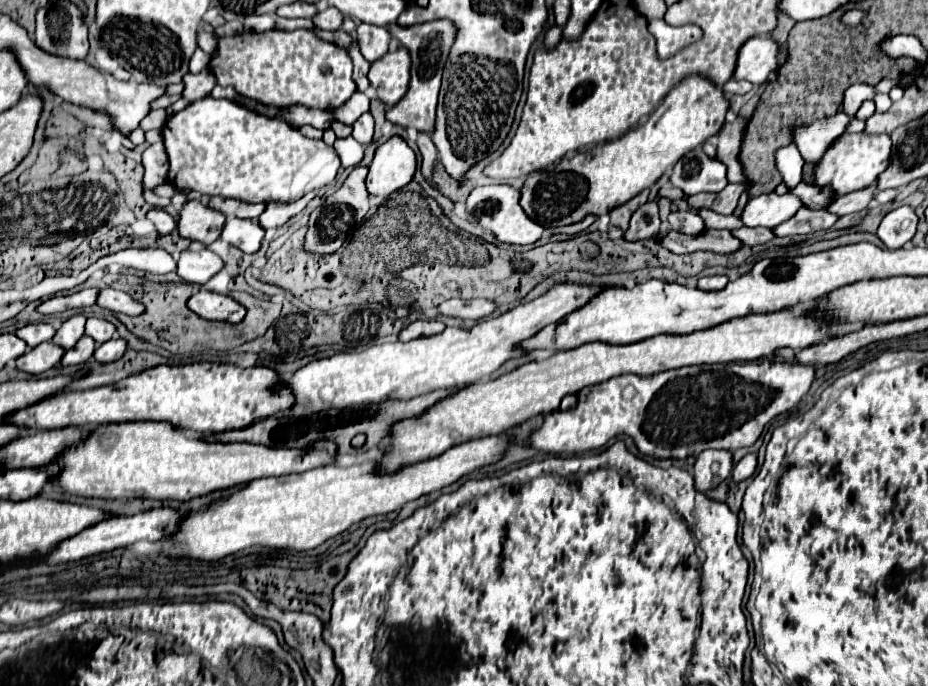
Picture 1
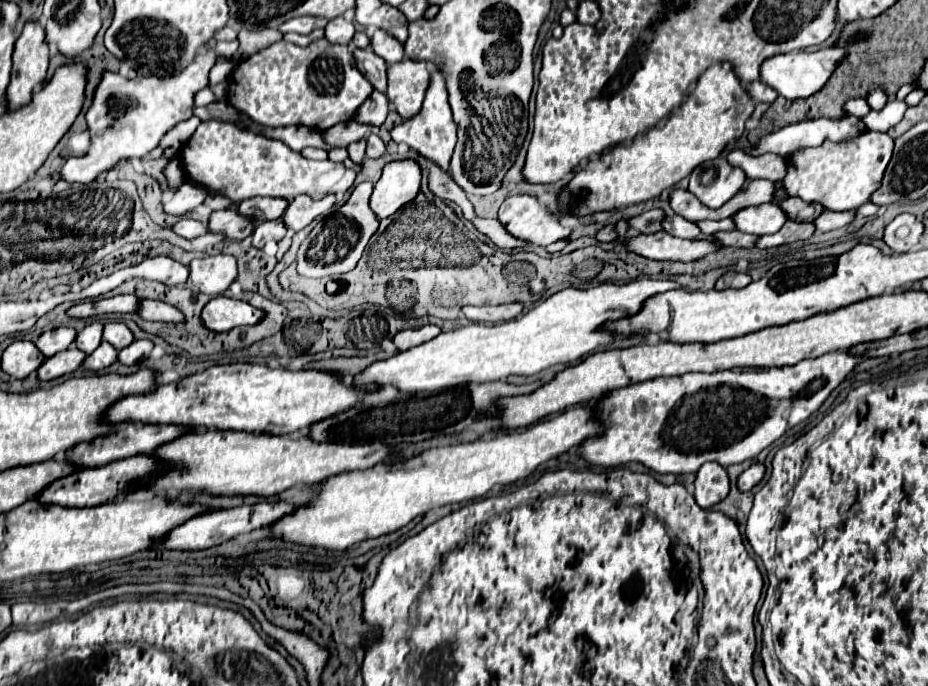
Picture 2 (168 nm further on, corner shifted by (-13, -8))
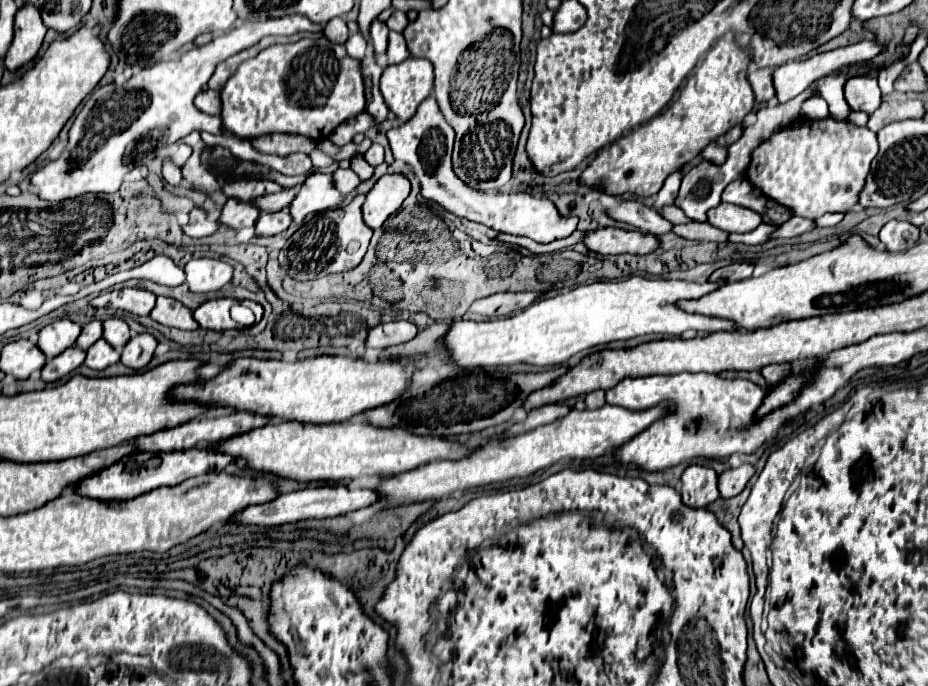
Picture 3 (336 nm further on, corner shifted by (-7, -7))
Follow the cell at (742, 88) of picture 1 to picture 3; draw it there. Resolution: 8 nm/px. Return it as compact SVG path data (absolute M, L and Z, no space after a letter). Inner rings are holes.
M752 69L748 79L750 79L750 85L754 89L758 103L766 103L776 97L774 85L772 85L772 69Z

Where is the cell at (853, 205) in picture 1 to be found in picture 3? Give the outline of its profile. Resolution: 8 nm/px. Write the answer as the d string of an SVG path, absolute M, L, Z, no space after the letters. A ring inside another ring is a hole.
M790 217L786 223L776 227L776 233L772 233L770 239L788 239L788 237L798 237L806 231L814 229L814 221L804 219L804 217Z

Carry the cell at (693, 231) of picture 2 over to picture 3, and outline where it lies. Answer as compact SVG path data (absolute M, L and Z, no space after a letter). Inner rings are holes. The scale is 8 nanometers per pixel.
M622 199L618 201L616 209L608 209L606 211L608 217L612 217L614 221L620 223L628 223L636 229L640 229L642 233L652 233L652 235L662 235L662 233L670 233L672 231L672 223L664 221L664 217L660 217L656 213L656 209L646 207L640 201L632 201L632 199Z

